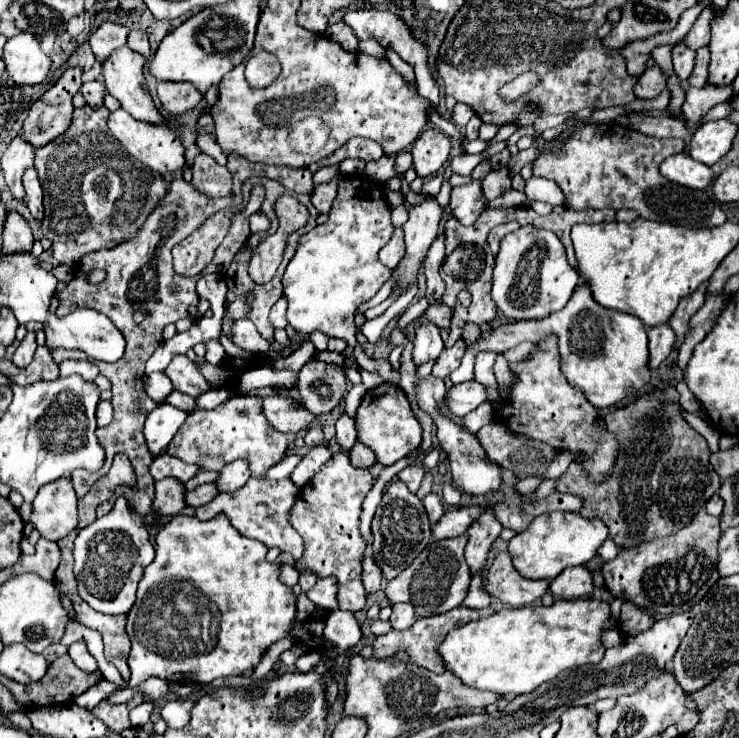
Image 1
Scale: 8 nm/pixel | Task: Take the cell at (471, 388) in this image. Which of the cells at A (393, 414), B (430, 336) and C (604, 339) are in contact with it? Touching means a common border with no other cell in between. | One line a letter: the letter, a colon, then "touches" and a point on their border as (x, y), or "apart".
A: apart
B: apart
C: touches (462, 382)

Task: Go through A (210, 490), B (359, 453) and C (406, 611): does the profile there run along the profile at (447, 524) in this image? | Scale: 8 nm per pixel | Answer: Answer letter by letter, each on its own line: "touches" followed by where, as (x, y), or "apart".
A: apart
B: apart
C: apart

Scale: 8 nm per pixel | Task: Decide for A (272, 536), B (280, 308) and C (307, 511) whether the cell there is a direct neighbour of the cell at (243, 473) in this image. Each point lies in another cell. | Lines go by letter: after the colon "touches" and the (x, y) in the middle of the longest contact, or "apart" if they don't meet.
A: touches (238, 488)
B: apart
C: apart

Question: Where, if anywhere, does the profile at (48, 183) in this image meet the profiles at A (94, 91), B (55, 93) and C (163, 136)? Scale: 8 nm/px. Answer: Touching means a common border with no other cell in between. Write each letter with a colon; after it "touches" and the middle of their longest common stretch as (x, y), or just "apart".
A: touches (95, 107)
B: touches (59, 135)
C: touches (128, 152)

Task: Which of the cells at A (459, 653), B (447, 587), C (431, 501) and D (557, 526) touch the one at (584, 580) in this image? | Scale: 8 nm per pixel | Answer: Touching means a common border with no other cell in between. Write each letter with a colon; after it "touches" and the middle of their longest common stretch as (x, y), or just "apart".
A: touches (577, 597)
B: apart
C: apart
D: touches (568, 567)

